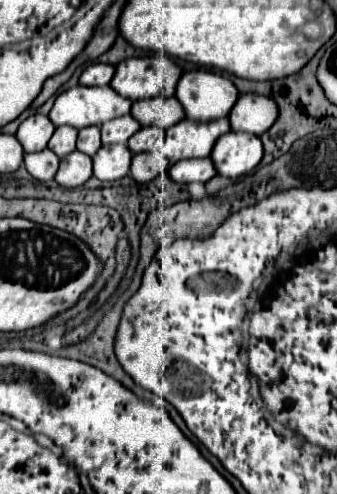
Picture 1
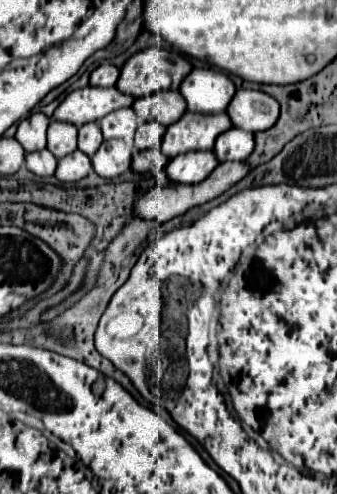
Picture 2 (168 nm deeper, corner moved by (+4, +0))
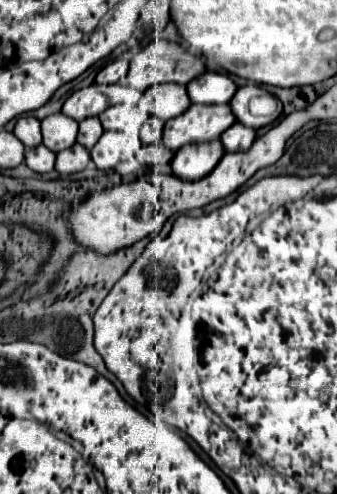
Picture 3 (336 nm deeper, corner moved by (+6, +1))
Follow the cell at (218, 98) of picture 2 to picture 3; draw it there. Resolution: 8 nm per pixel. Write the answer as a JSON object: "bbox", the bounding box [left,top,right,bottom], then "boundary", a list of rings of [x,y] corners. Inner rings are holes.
{"bbox":[187,72,237,104],"boundary":[[[205,72],[193,78],[193,82],[187,84],[187,90],[193,104],[227,104],[233,98],[237,86],[225,74]]]}

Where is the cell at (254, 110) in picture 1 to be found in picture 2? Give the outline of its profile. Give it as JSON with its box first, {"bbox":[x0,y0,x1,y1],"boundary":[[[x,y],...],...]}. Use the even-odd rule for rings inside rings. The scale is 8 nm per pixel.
{"bbox":[227,89,279,133],"boundary":[[[239,89],[235,93],[235,97],[231,99],[229,107],[227,107],[227,113],[233,121],[235,127],[239,129],[247,129],[251,133],[257,133],[257,131],[267,131],[279,117],[279,103],[269,97],[267,93],[263,91],[253,91],[253,89]],[[255,101],[263,101],[271,107],[269,113],[261,113],[253,107]]]}

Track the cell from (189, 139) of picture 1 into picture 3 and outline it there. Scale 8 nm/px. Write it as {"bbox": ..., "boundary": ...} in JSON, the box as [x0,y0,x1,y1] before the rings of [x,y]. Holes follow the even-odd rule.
{"bbox":[163,104,235,152],"boundary":[[[191,104],[185,114],[165,122],[163,144],[177,152],[185,144],[199,144],[217,140],[229,126],[235,124],[235,116],[229,104],[203,106]]]}

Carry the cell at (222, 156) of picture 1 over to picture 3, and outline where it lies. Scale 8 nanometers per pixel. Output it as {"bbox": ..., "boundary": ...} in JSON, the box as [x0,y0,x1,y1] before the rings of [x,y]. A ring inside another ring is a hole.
{"bbox":[219,122,255,152],"boundary":[[[237,122],[229,130],[225,130],[225,134],[221,134],[219,140],[225,152],[245,152],[255,142],[255,130]]]}

